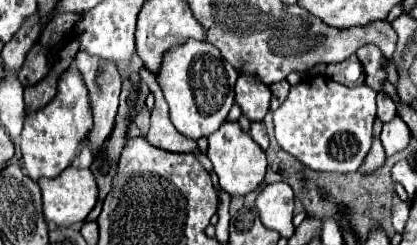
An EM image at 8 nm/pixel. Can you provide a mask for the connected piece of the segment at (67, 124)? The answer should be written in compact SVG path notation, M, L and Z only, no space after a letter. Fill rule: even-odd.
M69 68L67 72L63 72L61 80L59 80L59 88L57 88L57 96L41 110L31 112L25 120L23 132L21 132L21 152L23 152L23 170L31 180L39 180L41 176L45 178L55 178L57 174L61 174L71 160L77 156L79 150L79 142L83 138L87 138L87 132L93 124L91 112L89 112L89 100L87 100L87 88L85 82L81 78L81 72L75 68Z

